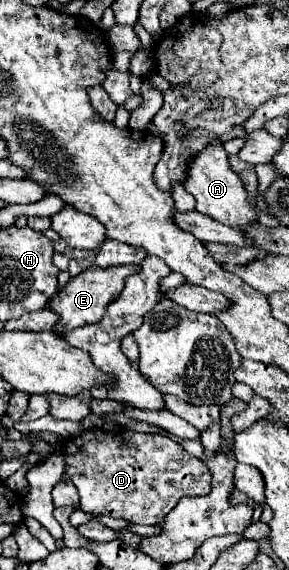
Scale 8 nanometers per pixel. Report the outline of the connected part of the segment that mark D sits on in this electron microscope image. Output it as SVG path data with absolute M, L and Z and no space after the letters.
M127 429L85 431L83 447L69 441L61 453L67 463L63 479L75 483L81 495L79 509L87 513L157 525L179 499L211 493L211 473L207 465L163 435L133 433Z

